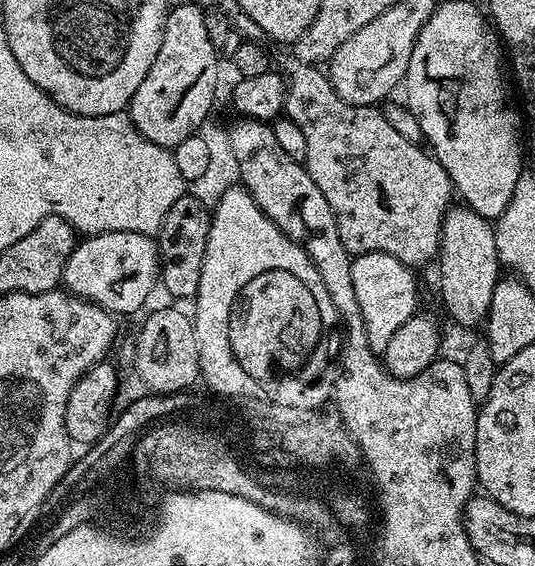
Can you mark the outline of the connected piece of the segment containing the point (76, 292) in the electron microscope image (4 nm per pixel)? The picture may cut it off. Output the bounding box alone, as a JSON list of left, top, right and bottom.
[61,232,160,314]

